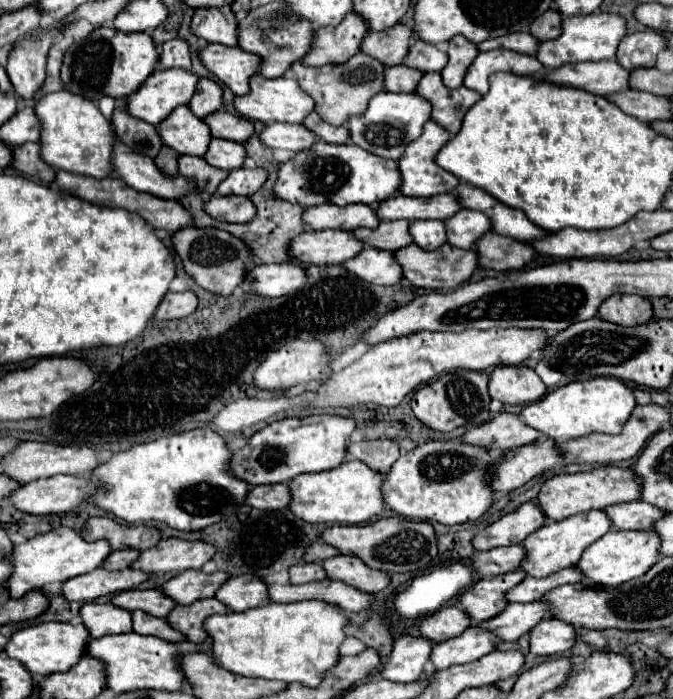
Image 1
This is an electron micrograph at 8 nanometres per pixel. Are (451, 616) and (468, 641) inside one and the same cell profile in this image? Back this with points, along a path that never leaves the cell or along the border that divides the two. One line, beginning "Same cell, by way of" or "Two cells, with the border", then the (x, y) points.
Two cells, with the border (433, 645), (459, 636), (467, 628), (474, 625)

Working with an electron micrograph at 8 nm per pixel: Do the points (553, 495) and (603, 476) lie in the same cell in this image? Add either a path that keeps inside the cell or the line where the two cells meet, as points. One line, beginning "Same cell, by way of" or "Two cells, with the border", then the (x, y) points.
Same cell, by way of (553, 492)

